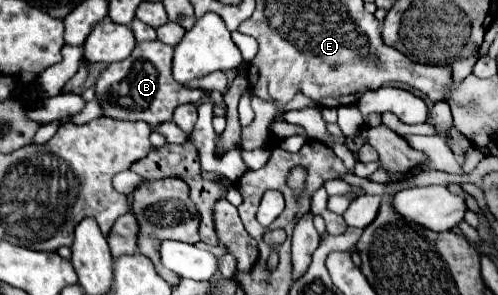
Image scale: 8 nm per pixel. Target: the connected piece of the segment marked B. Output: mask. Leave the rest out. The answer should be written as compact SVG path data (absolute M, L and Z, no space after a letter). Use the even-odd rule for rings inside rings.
M143 41L135 45L127 59L107 65L95 81L95 101L101 107L101 115L119 121L145 121L151 127L157 127L173 121L173 111L183 103L197 103L203 97L221 101L221 93L217 91L207 93L177 85L171 75L171 59L171 45L163 45L161 41Z

